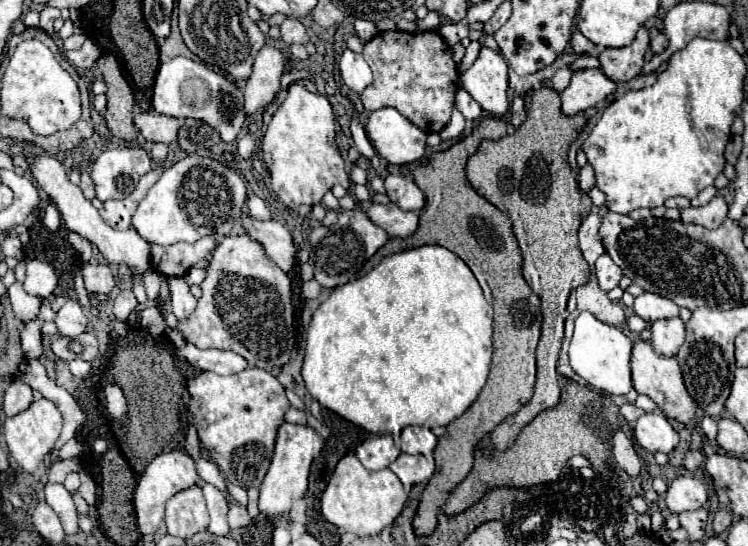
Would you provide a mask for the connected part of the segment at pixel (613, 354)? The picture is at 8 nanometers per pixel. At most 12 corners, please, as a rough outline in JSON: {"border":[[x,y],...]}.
{"border":[[587,311],[569,343],[573,371],[609,395],[633,389],[633,341]]}

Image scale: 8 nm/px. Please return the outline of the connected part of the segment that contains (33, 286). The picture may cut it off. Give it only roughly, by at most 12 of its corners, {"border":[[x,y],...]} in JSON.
{"border":[[39,259],[27,261],[25,291],[51,297],[55,269]]}

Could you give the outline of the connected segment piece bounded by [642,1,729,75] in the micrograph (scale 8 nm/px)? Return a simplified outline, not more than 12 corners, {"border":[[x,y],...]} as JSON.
{"border":[[683,1],[667,11],[665,53],[645,62],[657,70],[693,37],[725,41],[729,13],[723,5]]}

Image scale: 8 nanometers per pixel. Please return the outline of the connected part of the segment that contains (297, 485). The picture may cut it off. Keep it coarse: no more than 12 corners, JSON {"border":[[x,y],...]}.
{"border":[[283,423],[259,487],[259,511],[279,517],[305,497],[325,441]]}

